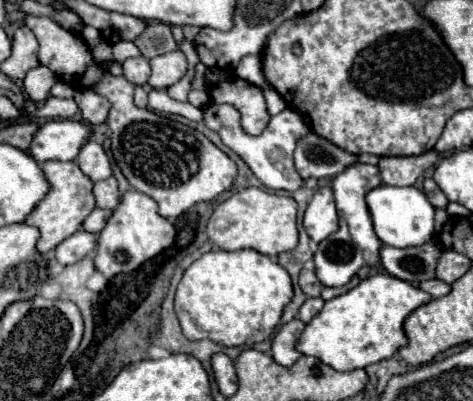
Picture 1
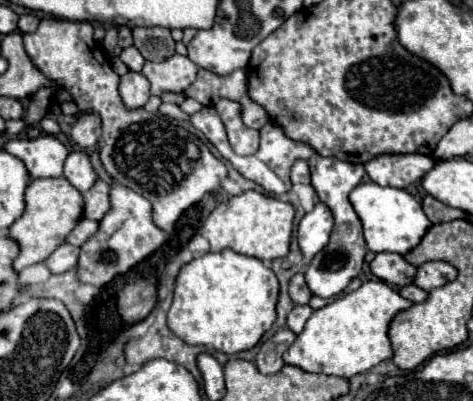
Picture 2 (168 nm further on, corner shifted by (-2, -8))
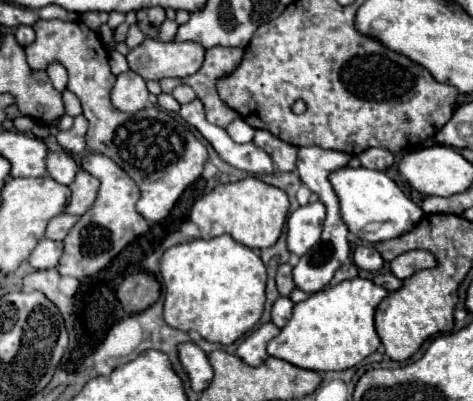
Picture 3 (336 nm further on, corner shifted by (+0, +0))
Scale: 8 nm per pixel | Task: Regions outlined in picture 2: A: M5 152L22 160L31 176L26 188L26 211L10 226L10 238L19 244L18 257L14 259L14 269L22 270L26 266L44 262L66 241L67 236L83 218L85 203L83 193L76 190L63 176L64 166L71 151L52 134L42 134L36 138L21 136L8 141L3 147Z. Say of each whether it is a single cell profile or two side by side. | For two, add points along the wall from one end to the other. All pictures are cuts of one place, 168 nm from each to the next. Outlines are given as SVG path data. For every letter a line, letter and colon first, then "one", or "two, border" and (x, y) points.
A: two, border (62, 176), (35, 177), (31, 179)

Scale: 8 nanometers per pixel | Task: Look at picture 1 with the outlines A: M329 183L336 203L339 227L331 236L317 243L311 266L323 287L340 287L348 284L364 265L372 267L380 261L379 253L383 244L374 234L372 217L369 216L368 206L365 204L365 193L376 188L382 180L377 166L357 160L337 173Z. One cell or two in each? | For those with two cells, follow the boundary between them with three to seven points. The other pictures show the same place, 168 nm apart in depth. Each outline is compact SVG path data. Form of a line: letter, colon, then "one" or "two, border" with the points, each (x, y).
A: one

